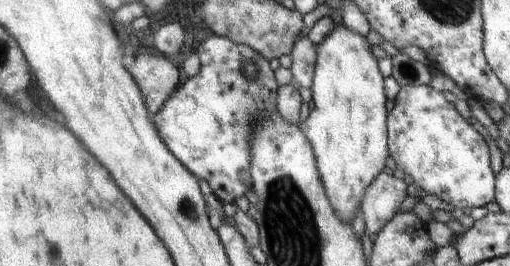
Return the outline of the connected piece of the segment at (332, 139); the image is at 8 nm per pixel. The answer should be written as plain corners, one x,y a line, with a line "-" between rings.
338,24
316,47
314,83
311,87
314,110
305,122
299,124
307,140
313,146
317,167
328,192
329,199
341,219
351,220
354,211
361,204
367,187
380,175
386,166
388,146
386,146
386,96
384,78
380,74
378,62
372,54
372,46
367,38
352,32
345,24

